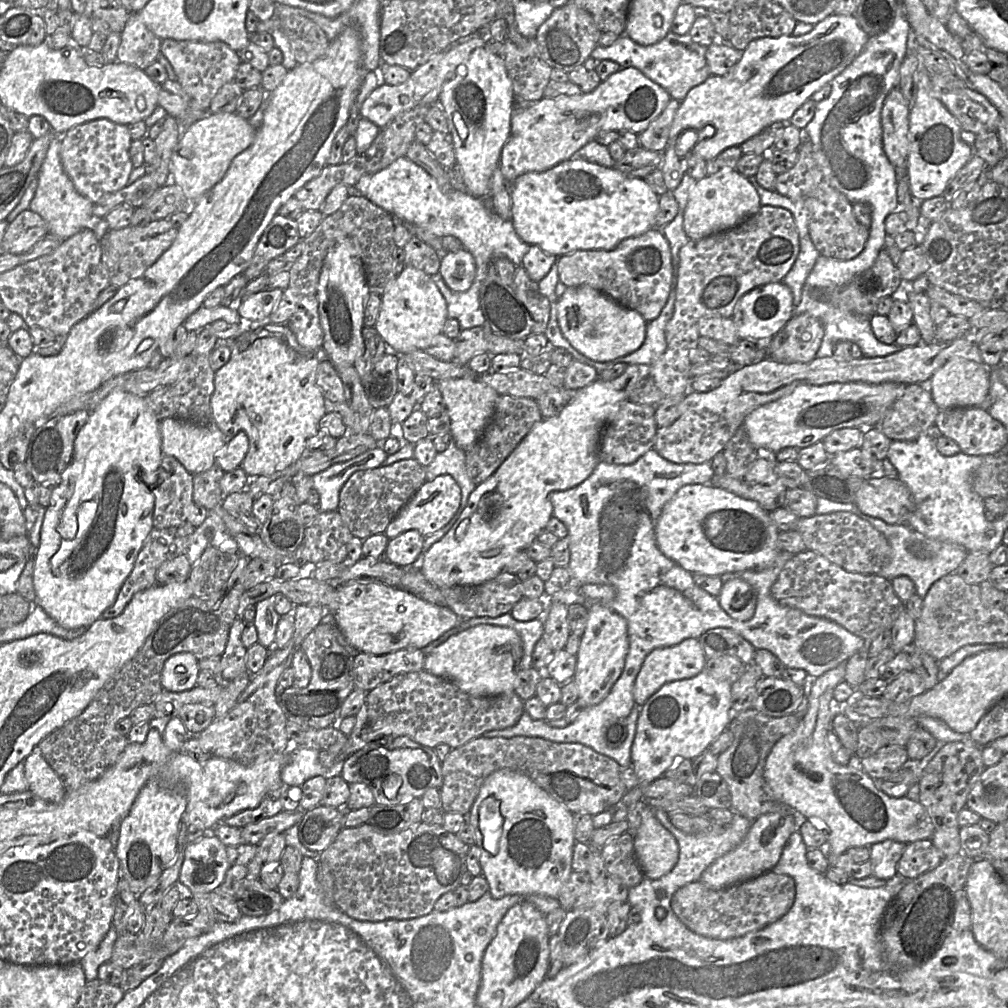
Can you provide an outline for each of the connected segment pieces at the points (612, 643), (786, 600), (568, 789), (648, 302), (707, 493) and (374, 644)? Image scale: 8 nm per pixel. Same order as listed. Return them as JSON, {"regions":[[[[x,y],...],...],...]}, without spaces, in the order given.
{"regions":[[[[585,584],[578,590],[566,588],[549,597],[551,604],[560,602],[566,606],[574,603],[587,605],[589,618],[576,655],[576,669],[573,681],[578,689],[578,699],[585,706],[601,703],[620,677],[629,651],[627,621],[612,610],[609,605],[616,597],[616,590],[610,585]]],[[[809,550],[794,555],[785,564],[771,587],[771,595],[781,605],[798,609],[806,615],[831,620],[865,641],[872,641],[885,630],[891,630],[900,612],[906,608],[905,603],[896,595],[891,580],[878,575],[846,571]]],[[[477,737],[452,749],[441,763],[443,783],[439,788],[441,809],[467,816],[485,779],[500,769],[509,769],[530,778],[573,814],[601,813],[615,806],[627,789],[615,760],[581,743],[556,743],[541,737]]],[[[660,228],[627,238],[612,250],[580,250],[560,256],[556,264],[559,282],[566,287],[588,285],[638,312],[647,322],[659,316],[671,290],[671,249]]],[[[713,484],[682,486],[665,505],[655,527],[660,551],[692,574],[721,576],[740,571],[761,571],[770,567],[781,552],[777,545],[779,530],[769,512],[752,500],[747,500]]],[[[347,582],[338,586],[337,592],[338,606],[328,615],[349,644],[367,654],[422,649],[462,621],[448,606],[432,604],[408,591],[381,583]]]]}

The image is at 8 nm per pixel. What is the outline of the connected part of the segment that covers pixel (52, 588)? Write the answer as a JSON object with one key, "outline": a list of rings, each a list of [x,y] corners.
{"outline":[[[114,389],[103,401],[90,412],[86,424],[79,431],[75,442],[73,458],[61,474],[61,482],[52,490],[50,503],[46,508],[40,545],[35,551],[33,584],[36,592],[35,604],[39,605],[52,619],[66,629],[89,627],[101,618],[102,613],[115,602],[118,592],[131,573],[143,544],[153,527],[155,497],[152,487],[158,479],[158,468],[163,452],[161,449],[160,421],[147,402],[146,396],[138,396],[122,389]]]}

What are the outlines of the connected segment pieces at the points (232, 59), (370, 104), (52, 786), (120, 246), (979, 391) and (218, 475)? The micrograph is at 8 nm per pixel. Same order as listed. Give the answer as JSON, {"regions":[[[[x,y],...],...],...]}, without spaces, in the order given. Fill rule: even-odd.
{"regions":[[[[166,38],[161,41],[160,51],[171,63],[176,80],[189,97],[186,112],[174,117],[179,125],[179,139],[196,121],[210,116],[209,106],[218,90],[227,82],[234,80],[237,69],[242,62],[239,53],[222,41],[200,42]]],[[[450,47],[433,55],[427,62],[411,71],[409,78],[404,83],[400,85],[383,84],[375,88],[361,105],[361,117],[384,128],[404,111],[418,105],[436,104],[446,81],[446,66],[443,67],[443,59],[449,49]]],[[[38,746],[24,759],[28,790],[36,797],[52,803],[61,803],[66,791],[64,785],[42,756]]],[[[168,218],[151,221],[145,226],[129,225],[119,230],[109,229],[101,238],[101,246],[110,284],[122,287],[140,277],[172,245],[177,234],[178,228]]],[[[951,357],[942,367],[934,372],[928,381],[915,384],[926,384],[934,402],[940,410],[979,406],[989,395],[989,366],[964,358]]],[[[214,464],[210,469],[194,475],[193,480],[193,501],[208,510],[213,510],[220,504],[224,495],[220,482],[224,471],[218,464]]]]}

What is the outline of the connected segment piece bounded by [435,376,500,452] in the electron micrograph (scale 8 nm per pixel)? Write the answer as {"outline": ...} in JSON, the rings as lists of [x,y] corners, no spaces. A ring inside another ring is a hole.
{"outline":[[[478,377],[443,379],[435,381],[442,394],[445,409],[450,420],[450,435],[456,445],[468,451],[482,436],[485,428],[492,419],[499,394],[489,385],[479,381]]]}

